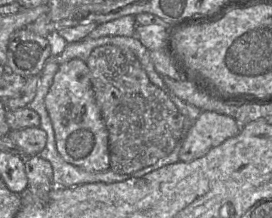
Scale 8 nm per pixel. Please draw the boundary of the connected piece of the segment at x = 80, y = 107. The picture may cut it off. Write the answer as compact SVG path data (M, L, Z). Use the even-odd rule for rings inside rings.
M73 58L61 64L44 101L60 156L66 162L86 171L108 170L110 167L108 130L95 100L86 62Z

